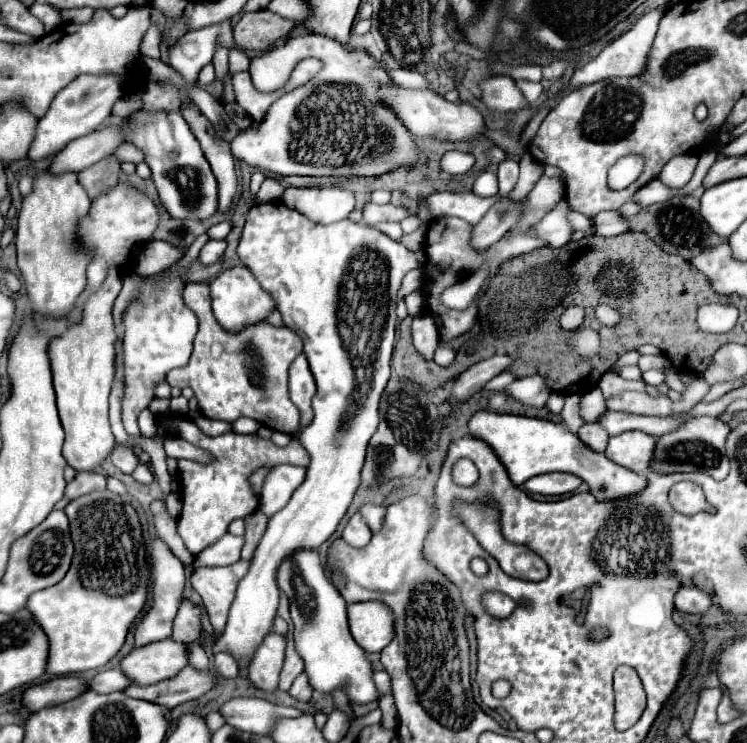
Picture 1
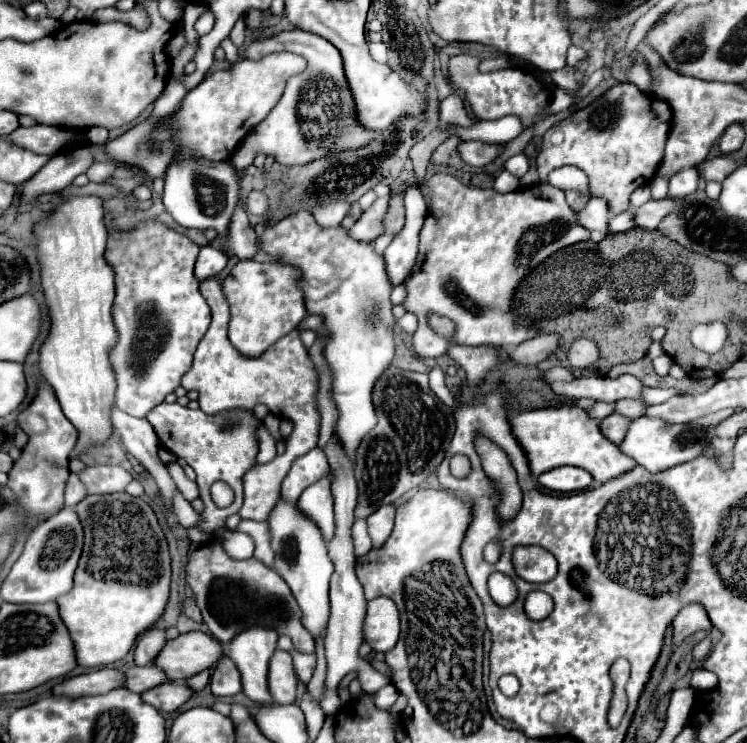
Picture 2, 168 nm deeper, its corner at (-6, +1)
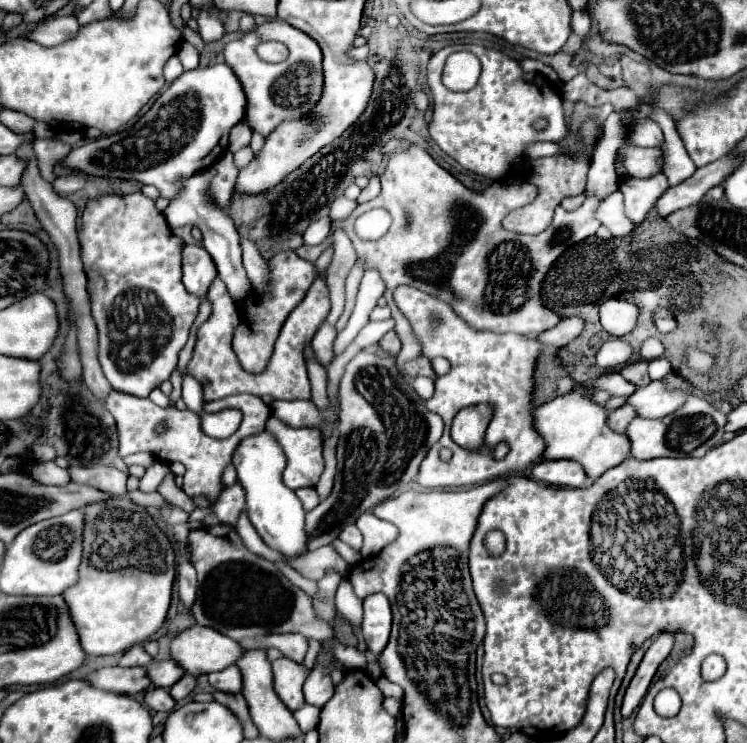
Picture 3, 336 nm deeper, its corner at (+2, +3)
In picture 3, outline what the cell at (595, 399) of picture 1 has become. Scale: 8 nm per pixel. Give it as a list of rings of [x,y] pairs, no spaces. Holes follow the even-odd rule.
[[[655,380],[645,388],[637,388],[633,396],[627,398],[627,404],[633,404],[637,416],[643,418],[663,418],[683,406],[687,394],[679,390],[667,390],[663,382]]]

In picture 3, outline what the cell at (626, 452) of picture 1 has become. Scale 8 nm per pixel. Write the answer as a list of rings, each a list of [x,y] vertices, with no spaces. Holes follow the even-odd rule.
[[[689,396],[689,400],[673,414],[657,420],[641,418],[637,416],[629,428],[625,430],[625,436],[629,436],[631,442],[631,456],[637,460],[653,460],[659,456],[673,456],[673,458],[683,458],[683,456],[703,456],[709,448],[715,448],[723,442],[723,426],[725,426],[725,414],[709,404],[703,398]]]

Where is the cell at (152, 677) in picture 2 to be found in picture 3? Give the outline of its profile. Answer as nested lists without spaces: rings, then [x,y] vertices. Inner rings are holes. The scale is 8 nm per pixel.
[[[165,660],[153,662],[153,666],[147,668],[147,676],[157,688],[171,688],[183,676],[183,670],[173,660]]]

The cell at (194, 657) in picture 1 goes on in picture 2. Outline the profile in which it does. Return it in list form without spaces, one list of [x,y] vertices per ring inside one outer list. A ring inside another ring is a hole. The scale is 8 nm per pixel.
[[[205,670],[205,672],[201,672],[201,674],[195,674],[195,676],[187,678],[187,680],[183,680],[183,684],[189,686],[193,692],[203,690],[203,688],[209,684],[209,670]]]

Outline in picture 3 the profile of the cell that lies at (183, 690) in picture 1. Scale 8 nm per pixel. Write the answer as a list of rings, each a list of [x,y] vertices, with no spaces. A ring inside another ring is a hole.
[[[151,688],[145,692],[145,704],[153,710],[165,710],[171,712],[175,708],[175,700],[171,698],[169,690],[165,688]]]

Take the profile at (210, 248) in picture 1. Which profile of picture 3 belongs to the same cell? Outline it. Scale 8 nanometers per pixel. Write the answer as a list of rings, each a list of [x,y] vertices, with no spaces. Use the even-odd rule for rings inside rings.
[[[193,244],[183,248],[183,284],[191,294],[203,298],[209,282],[217,276],[217,268],[203,246]]]

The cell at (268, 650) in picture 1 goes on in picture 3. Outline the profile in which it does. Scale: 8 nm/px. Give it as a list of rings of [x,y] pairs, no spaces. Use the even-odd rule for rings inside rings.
[[[277,658],[271,662],[273,664],[273,682],[275,682],[275,692],[281,698],[281,702],[293,712],[305,704],[301,686],[307,678],[307,670],[303,664],[297,664],[289,658]]]

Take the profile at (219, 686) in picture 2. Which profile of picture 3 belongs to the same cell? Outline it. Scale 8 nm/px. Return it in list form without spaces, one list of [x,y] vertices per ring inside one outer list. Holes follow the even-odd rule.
[[[229,666],[221,672],[211,672],[209,684],[221,692],[241,692],[241,672],[237,666]]]

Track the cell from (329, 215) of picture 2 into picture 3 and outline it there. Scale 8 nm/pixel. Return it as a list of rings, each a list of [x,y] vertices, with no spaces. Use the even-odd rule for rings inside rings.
[[[319,218],[309,224],[309,228],[303,232],[303,242],[305,244],[321,244],[325,236],[331,232],[331,218]]]

